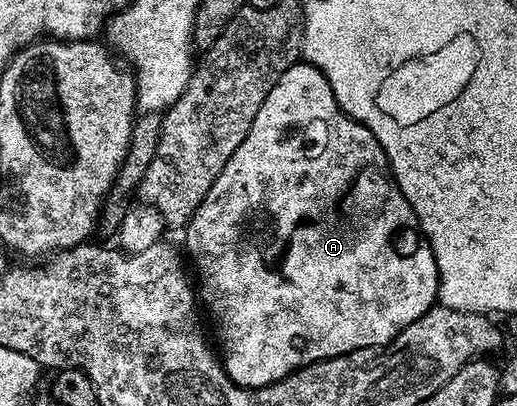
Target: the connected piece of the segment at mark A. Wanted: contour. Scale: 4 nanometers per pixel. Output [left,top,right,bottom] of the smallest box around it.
[184,62,439,388]

